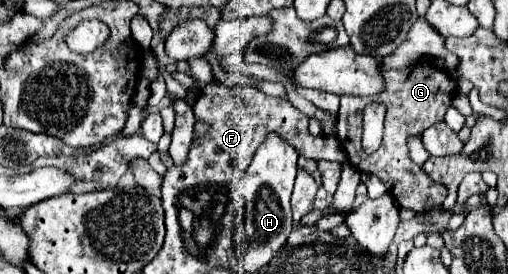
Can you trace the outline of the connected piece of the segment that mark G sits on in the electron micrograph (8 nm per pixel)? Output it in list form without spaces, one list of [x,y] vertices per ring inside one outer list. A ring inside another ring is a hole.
[[[417,63],[405,69],[387,69],[383,73],[387,89],[381,95],[373,97],[355,97],[355,95],[345,95],[341,97],[341,109],[337,115],[337,139],[343,145],[349,163],[359,169],[361,173],[373,173],[377,175],[393,199],[397,199],[399,207],[413,209],[421,217],[423,213],[435,209],[443,201],[443,189],[439,183],[429,179],[429,175],[411,161],[409,149],[407,149],[407,139],[411,135],[423,133],[427,127],[435,125],[437,121],[443,119],[445,109],[451,105],[451,95],[455,93],[457,85],[455,81],[441,69],[437,69],[433,63]],[[370,101],[383,103],[387,107],[387,117],[385,117],[385,135],[383,143],[375,153],[365,153],[361,147],[362,134],[362,110]],[[429,197],[429,205],[427,205]]]

